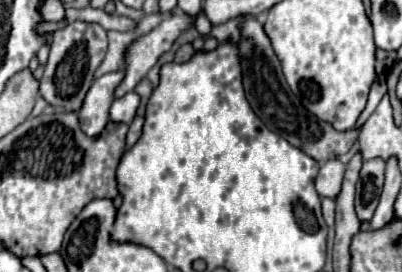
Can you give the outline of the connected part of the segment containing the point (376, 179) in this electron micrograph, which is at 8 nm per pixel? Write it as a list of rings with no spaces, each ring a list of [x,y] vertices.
[[[375,158],[363,162],[359,180],[357,180],[357,196],[355,196],[355,212],[361,222],[369,222],[379,204],[379,194],[383,188],[385,162]]]

